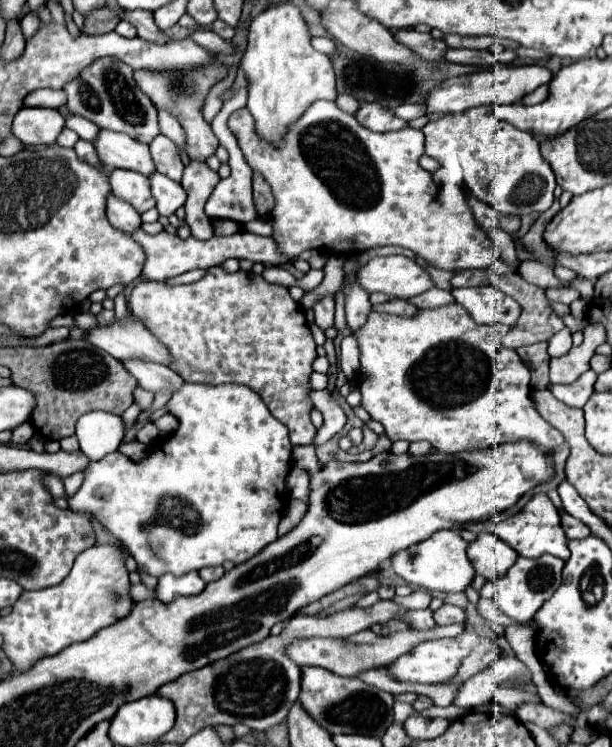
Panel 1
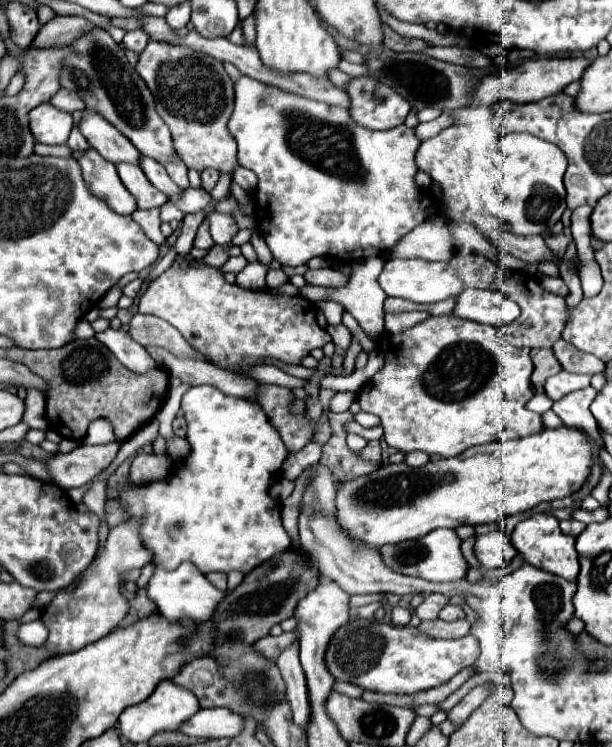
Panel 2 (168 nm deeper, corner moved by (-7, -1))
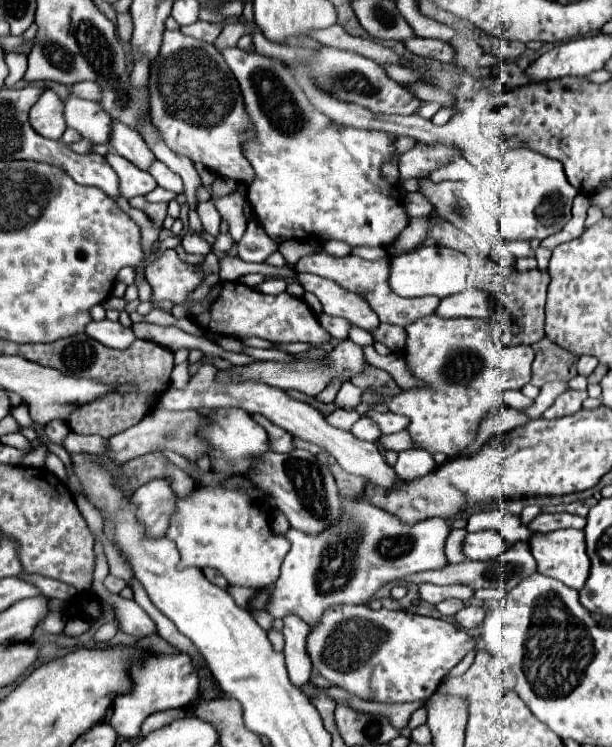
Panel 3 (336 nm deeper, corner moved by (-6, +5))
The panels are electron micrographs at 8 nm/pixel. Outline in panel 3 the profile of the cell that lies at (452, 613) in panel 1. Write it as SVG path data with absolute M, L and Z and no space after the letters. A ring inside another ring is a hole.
M443 600L437 604L437 610L443 614L443 616L453 616L457 614L465 604L461 600Z

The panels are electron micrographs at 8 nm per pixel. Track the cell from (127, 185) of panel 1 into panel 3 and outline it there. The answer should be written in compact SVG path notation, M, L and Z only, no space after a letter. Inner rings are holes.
M109 152L105 158L107 158L109 166L115 170L115 174L119 176L119 192L127 200L133 196L145 196L157 186L155 178L151 178L151 174L147 174L145 170L131 164L127 158L123 158L115 152Z

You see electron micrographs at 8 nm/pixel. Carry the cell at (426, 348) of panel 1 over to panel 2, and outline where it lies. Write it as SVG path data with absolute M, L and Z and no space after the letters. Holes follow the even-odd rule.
M450 314L450 316L430 316L428 320L424 320L424 322L416 324L416 326L412 326L412 328L404 330L398 336L384 336L380 340L380 344L376 344L376 348L384 354L384 366L364 386L364 390L358 396L358 402L360 402L360 406L362 406L364 412L376 414L382 420L386 444L392 446L392 448L396 448L396 450L400 450L400 452L424 450L430 456L432 454L438 454L442 458L452 458L452 456L458 456L458 454L462 454L464 450L468 450L470 446L476 446L476 444L486 444L486 442L496 442L496 440L524 438L524 436L538 434L538 432L544 430L542 414L530 412L526 408L528 400L532 398L532 382L530 382L530 376L534 372L534 364L532 364L532 358L530 358L530 350L528 348L516 348L516 346L512 346L506 340L506 336L500 338L500 330L496 326L484 326L484 324L478 324L478 322L472 322L472 320L462 320L462 318L454 316L454 314Z

